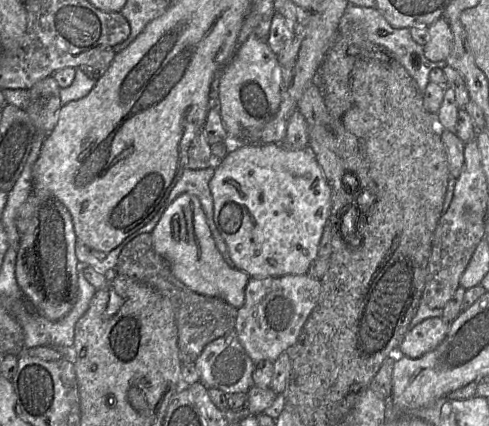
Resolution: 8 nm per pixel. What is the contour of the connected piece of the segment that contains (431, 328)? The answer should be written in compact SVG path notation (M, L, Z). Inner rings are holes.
M442 317L425 319L405 334L398 350L410 358L423 356L434 350L444 340L450 323Z

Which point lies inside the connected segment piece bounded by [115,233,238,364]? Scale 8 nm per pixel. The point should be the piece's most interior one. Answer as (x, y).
(200, 319)

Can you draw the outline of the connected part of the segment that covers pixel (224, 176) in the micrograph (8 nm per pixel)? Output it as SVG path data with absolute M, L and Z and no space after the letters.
M277 143L243 145L229 151L216 163L209 188L214 223L237 269L255 278L307 274L311 262L318 258L320 240L329 222L333 192L311 149L293 150Z

